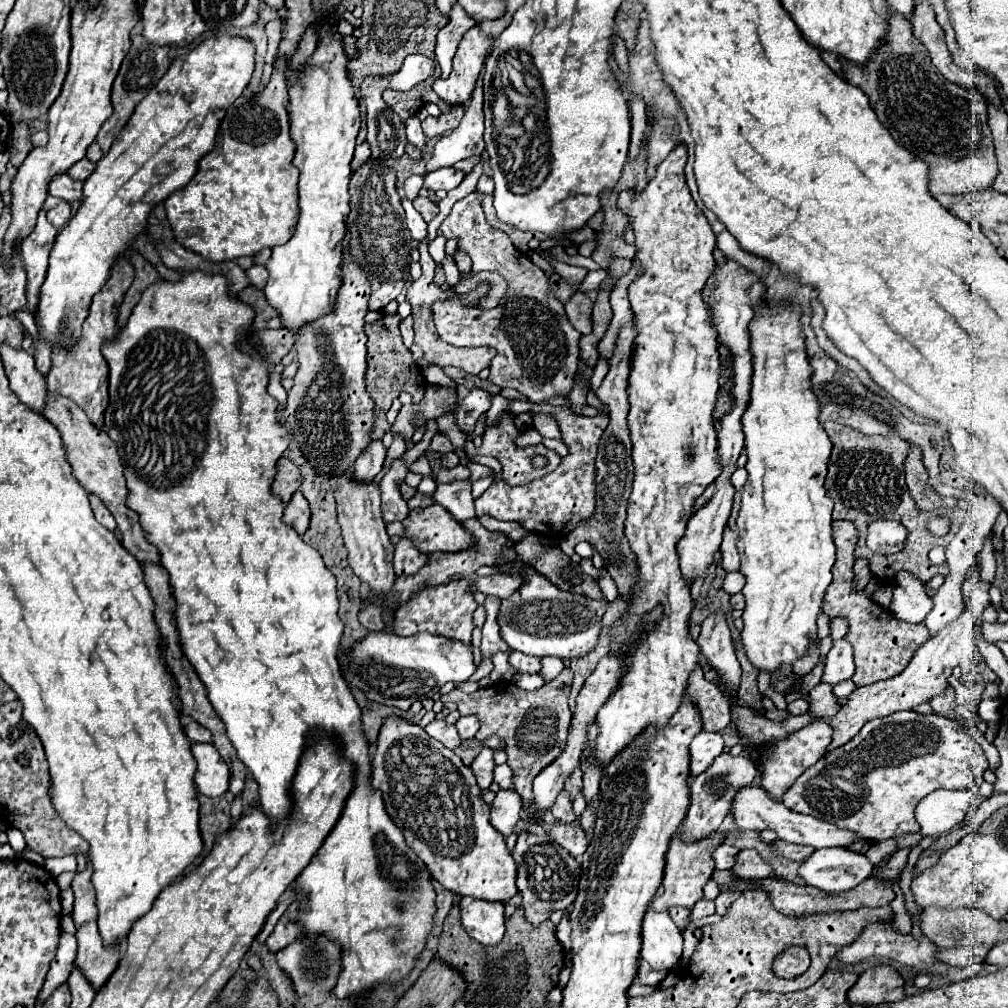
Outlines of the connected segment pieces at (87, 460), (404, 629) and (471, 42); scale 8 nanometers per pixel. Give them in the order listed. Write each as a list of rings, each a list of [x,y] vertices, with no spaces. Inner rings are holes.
[[[49,392],[45,408],[43,408],[41,414],[59,430],[63,446],[65,446],[65,456],[67,456],[67,462],[71,464],[71,474],[75,476],[75,480],[85,488],[87,494],[95,494],[109,508],[109,512],[113,514],[113,518],[117,522],[117,528],[123,536],[125,550],[129,554],[135,554],[135,558],[139,562],[159,564],[159,552],[143,538],[143,530],[141,530],[135,514],[125,506],[127,488],[125,488],[123,466],[121,466],[115,442],[111,442],[111,438],[107,436],[105,430],[95,428],[91,424],[91,420],[87,418],[87,414],[71,398]]]
[[[466,579],[453,580],[447,586],[435,586],[435,588],[425,588],[411,602],[403,604],[395,616],[393,616],[393,634],[397,636],[413,636],[419,632],[429,632],[429,634],[439,634],[443,638],[459,640],[463,644],[471,644],[471,632],[474,624],[473,613],[478,606],[469,591],[469,581]]]
[[[475,24],[471,30],[465,32],[453,56],[453,70],[449,78],[447,80],[437,78],[433,82],[433,90],[441,100],[445,100],[451,106],[457,106],[457,104],[465,104],[471,98],[477,76],[483,68],[491,44],[493,38],[481,34],[479,24]]]

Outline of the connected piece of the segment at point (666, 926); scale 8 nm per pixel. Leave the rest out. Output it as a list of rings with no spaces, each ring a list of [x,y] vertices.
[[[649,908],[641,926],[641,958],[655,966],[655,970],[671,970],[681,958],[683,936],[669,912],[655,912]]]

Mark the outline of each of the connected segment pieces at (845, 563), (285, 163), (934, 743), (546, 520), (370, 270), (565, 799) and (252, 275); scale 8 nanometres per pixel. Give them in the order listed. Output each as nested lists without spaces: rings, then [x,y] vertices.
[[[837,520],[833,522],[833,538],[835,538],[835,546],[837,546],[837,562],[833,566],[833,582],[829,584],[829,590],[825,592],[825,604],[821,606],[821,610],[829,616],[829,618],[845,618],[849,620],[849,632],[847,632],[847,640],[853,644],[855,648],[855,674],[851,676],[851,680],[855,682],[857,688],[861,686],[869,686],[873,682],[879,680],[887,680],[893,678],[895,674],[903,672],[907,662],[911,662],[915,650],[929,640],[929,630],[925,624],[909,624],[903,622],[895,616],[891,616],[885,608],[881,608],[879,604],[871,602],[863,590],[855,592],[851,582],[853,582],[853,552],[855,552],[855,544],[859,538],[859,532],[855,528],[853,522],[847,520]]]
[[[275,66],[265,90],[255,96],[239,96],[229,106],[217,136],[219,146],[201,158],[191,182],[165,200],[167,220],[181,246],[207,260],[223,262],[255,256],[259,250],[279,246],[291,238],[299,216],[299,172],[291,166],[295,144],[289,136],[285,106],[285,66]]]
[[[895,712],[885,718],[875,718],[867,722],[859,734],[855,734],[845,746],[825,754],[811,768],[807,768],[797,782],[783,794],[783,804],[789,810],[799,814],[809,814],[819,820],[831,822],[835,826],[843,826],[851,832],[863,834],[873,840],[889,840],[899,838],[903,834],[919,832],[919,824],[915,820],[915,806],[927,794],[945,788],[945,790],[965,790],[971,782],[981,784],[983,772],[987,768],[987,758],[981,746],[963,732],[963,726],[955,720],[949,720],[939,714],[917,714]]]
[[[535,404],[533,412],[537,410],[555,410],[561,422],[561,440],[565,442],[569,454],[561,458],[561,464],[555,472],[535,478],[523,486],[509,486],[503,480],[495,480],[481,498],[475,500],[475,512],[487,514],[497,520],[509,520],[521,524],[525,530],[541,534],[545,538],[563,538],[571,534],[579,522],[589,520],[595,514],[595,454],[597,444],[603,430],[609,424],[607,414],[597,414],[593,418],[577,416],[569,408],[549,406],[549,404]]]
[[[369,158],[363,166],[359,166],[349,184],[349,248],[351,256],[363,266],[371,278],[371,298],[369,310],[381,310],[397,294],[409,280],[409,264],[411,264],[411,234],[405,224],[405,212],[401,208],[401,198],[397,194],[397,172],[383,164],[379,158]]]
[[[561,790],[561,794],[557,796],[555,804],[551,806],[551,814],[559,820],[559,822],[575,822],[579,816],[573,812],[573,804],[571,798],[565,790]]]
[[[253,266],[247,270],[247,276],[249,276],[249,282],[257,288],[263,288],[267,284],[267,268],[265,266]]]

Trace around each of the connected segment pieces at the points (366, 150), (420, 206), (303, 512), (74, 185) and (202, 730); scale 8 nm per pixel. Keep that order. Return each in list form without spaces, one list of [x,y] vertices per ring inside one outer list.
[[[367,142],[357,144],[357,148],[355,148],[355,158],[353,158],[353,162],[351,162],[353,170],[355,170],[359,164],[363,164],[367,156],[371,156],[371,148],[369,148],[369,144],[367,144]]]
[[[417,196],[415,200],[413,200],[413,206],[423,214],[423,218],[429,222],[435,214],[437,214],[437,206],[429,200],[429,198],[423,198],[423,196]]]
[[[295,492],[293,498],[291,498],[291,502],[285,508],[283,522],[289,524],[289,526],[293,526],[297,530],[297,534],[301,536],[307,530],[307,526],[309,526],[309,516],[311,516],[309,502],[305,500],[305,496],[301,492]]]
[[[61,174],[55,182],[51,182],[49,194],[67,202],[83,202],[83,182],[73,180],[69,174]]]
[[[199,722],[187,724],[185,726],[185,734],[187,734],[187,738],[191,742],[211,742],[211,732],[205,726],[201,726]]]

